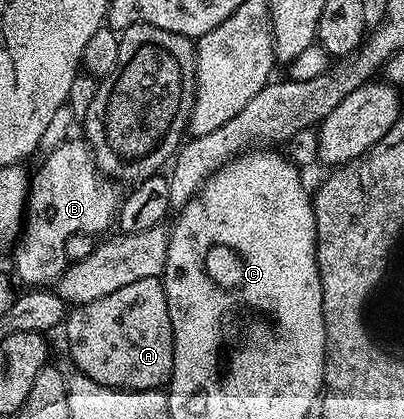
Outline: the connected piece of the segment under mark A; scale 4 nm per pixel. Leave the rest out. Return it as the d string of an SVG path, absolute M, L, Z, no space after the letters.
M158 277L139 278L139 282L130 282L128 286L122 286L120 290L115 290L95 302L74 307L72 311L68 313L63 325L63 333L64 332L65 340L69 343L69 356L73 359L74 366L77 367L74 369L76 369L80 375L91 378L91 382L99 382L108 388L128 388L131 392L151 390L152 388L164 389L169 383L169 379L173 373L173 331L171 330L171 314L167 310L165 286Z

